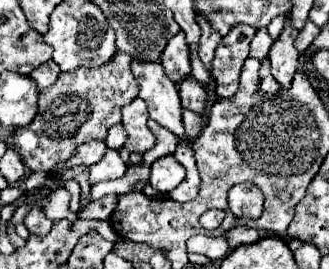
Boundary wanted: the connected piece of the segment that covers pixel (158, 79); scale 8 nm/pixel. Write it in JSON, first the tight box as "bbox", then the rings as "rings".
{"bbox":[131,58,185,138],"rings":[[[133,58],[131,72],[139,82],[139,98],[147,102],[149,116],[177,134],[179,138],[185,136],[181,124],[181,102],[177,86],[163,74],[161,62],[137,62]]]}

